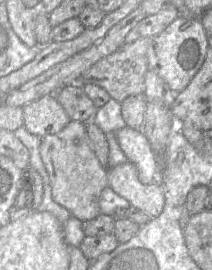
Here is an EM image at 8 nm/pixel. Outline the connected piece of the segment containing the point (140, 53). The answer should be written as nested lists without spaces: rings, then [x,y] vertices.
[[[141,37],[129,44],[123,44],[115,52],[104,56],[82,73],[77,84],[95,84],[105,89],[110,97],[122,102],[129,96],[144,94],[145,74],[149,69],[147,51],[153,37]]]

